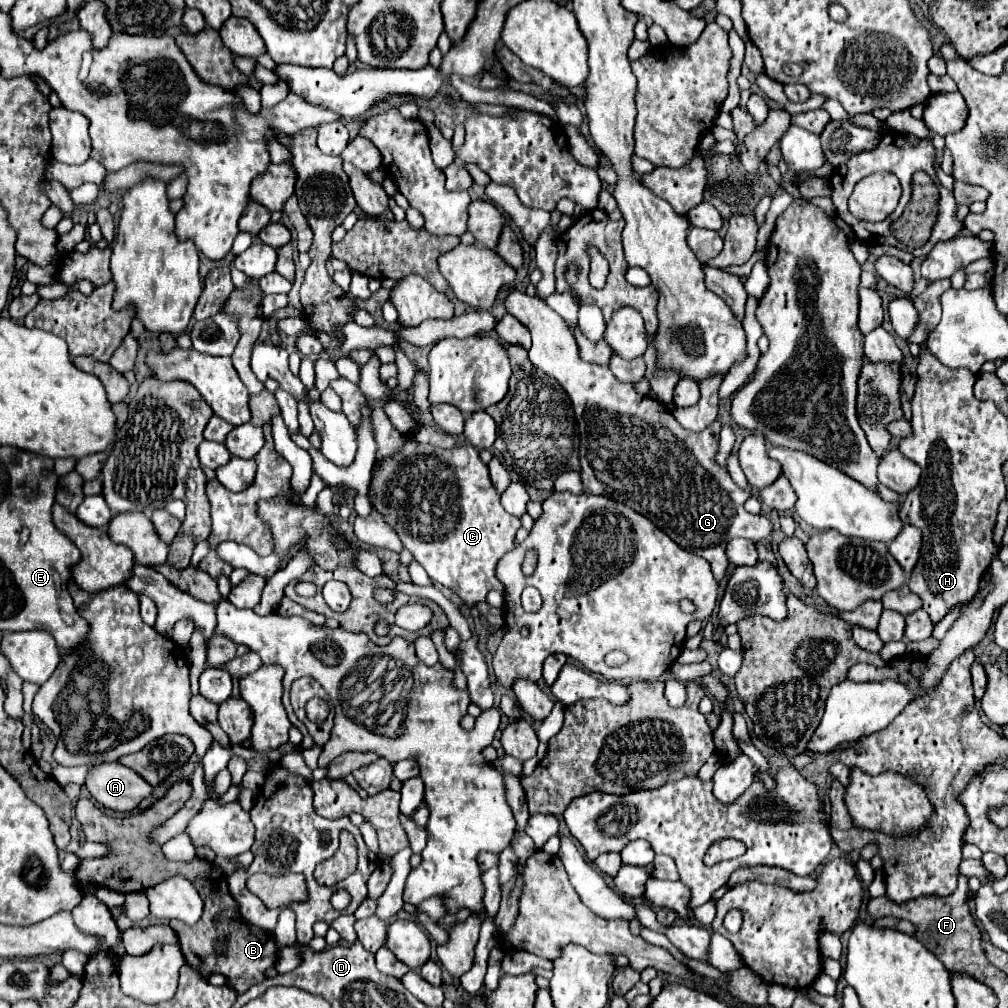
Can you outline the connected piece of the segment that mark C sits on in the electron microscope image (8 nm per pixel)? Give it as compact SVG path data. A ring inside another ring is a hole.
M414 438L406 440L400 452L374 464L372 480L368 486L368 500L372 508L376 508L388 524L392 524L404 548L412 552L428 576L434 582L452 588L466 602L466 606L474 606L476 602L486 600L490 590L504 592L504 584L496 576L496 564L506 552L516 548L516 530L520 528L520 518L508 514L502 508L500 494L490 482L488 466L478 458L478 450L468 446L468 456L468 464L464 468L456 468L450 450L422 444Z

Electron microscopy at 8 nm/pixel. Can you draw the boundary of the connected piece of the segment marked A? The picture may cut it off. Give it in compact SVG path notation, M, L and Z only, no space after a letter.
M120 762L94 766L88 772L86 788L92 798L114 812L132 812L140 800L152 794L152 786Z

